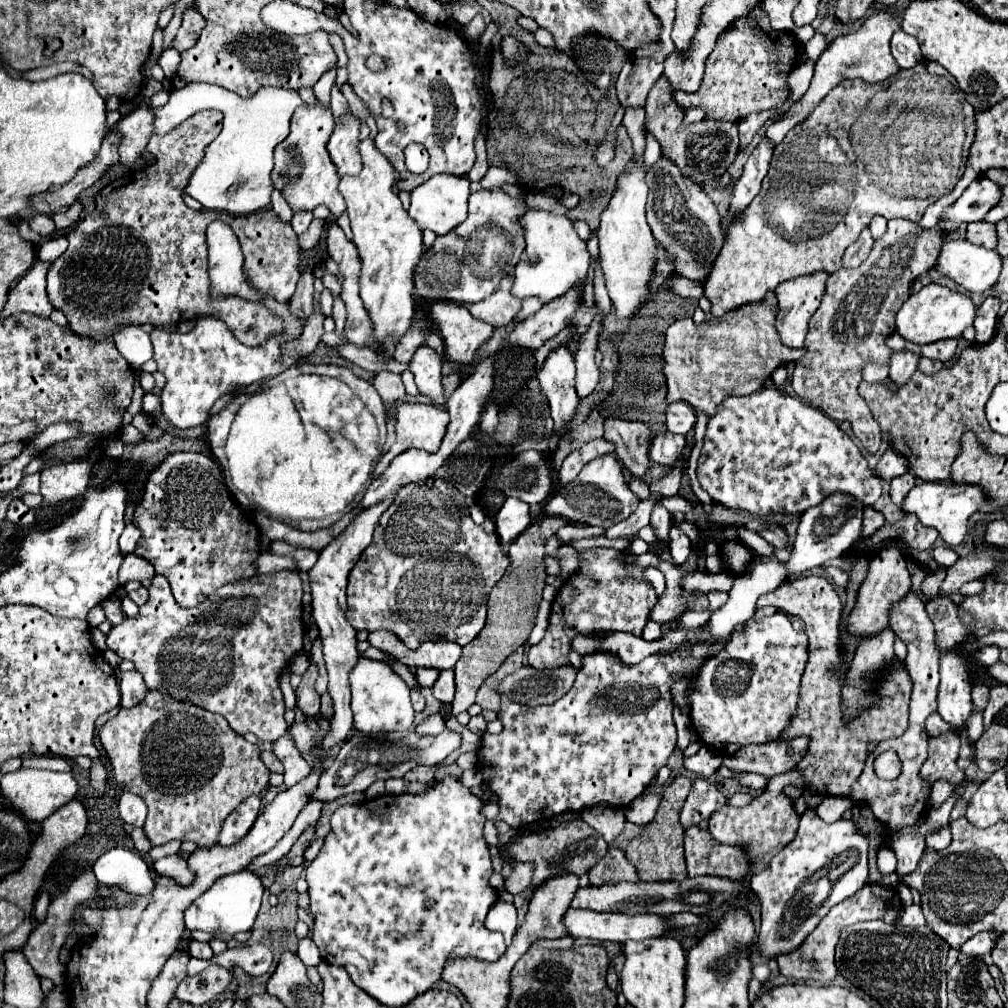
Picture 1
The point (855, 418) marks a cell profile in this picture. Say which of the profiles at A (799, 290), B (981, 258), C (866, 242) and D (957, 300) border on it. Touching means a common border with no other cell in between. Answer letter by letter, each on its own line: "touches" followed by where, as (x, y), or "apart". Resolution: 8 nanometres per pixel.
A: touches (817, 308)
B: touches (938, 252)
C: touches (863, 261)
D: touches (896, 313)

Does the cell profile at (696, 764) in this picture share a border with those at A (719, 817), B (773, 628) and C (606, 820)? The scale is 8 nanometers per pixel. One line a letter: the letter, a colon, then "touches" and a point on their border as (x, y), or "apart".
A: apart
B: touches (712, 748)
C: apart

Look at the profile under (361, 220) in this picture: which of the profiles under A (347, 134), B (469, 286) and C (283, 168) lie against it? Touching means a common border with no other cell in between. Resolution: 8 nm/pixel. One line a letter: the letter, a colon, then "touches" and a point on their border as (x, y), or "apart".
A: touches (361, 162)
B: touches (412, 279)
C: touches (340, 194)

